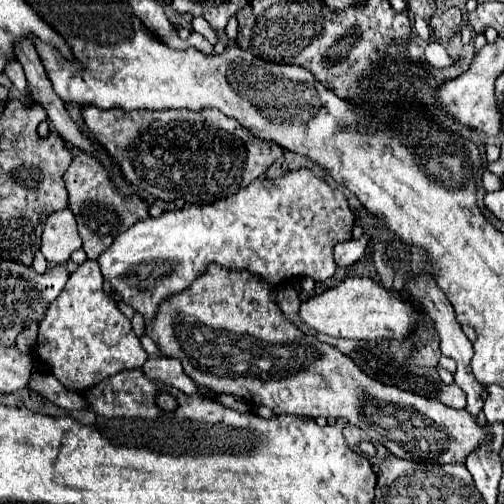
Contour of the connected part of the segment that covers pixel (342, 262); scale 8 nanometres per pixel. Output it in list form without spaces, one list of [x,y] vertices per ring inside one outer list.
[[[363,234],[360,239],[351,239],[337,244],[333,250],[334,260],[336,265],[341,268],[346,268],[362,258],[369,237]]]

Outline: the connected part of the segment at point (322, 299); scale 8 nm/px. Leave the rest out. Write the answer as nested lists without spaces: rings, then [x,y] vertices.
[[[347,276],[337,286],[325,290],[323,294],[315,294],[301,302],[299,318],[305,326],[333,336],[333,338],[353,338],[353,340],[401,340],[419,320],[417,310],[403,302],[397,292],[387,292],[383,286],[369,278]]]

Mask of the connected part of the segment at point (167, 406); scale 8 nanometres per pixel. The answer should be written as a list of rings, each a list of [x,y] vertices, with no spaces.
[[[159,392],[159,394],[157,394],[157,406],[159,406],[161,410],[169,412],[169,410],[175,410],[175,408],[177,408],[177,400],[175,400],[171,394],[167,394],[167,392]]]

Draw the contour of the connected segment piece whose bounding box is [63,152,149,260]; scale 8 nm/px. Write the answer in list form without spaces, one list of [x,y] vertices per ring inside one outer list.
[[[77,152],[69,170],[65,172],[65,184],[69,192],[69,210],[77,218],[79,234],[83,238],[83,250],[91,260],[97,260],[99,254],[113,244],[113,240],[129,230],[137,220],[149,218],[149,204],[143,202],[139,196],[121,194],[111,176],[107,174],[105,166],[87,152]]]

